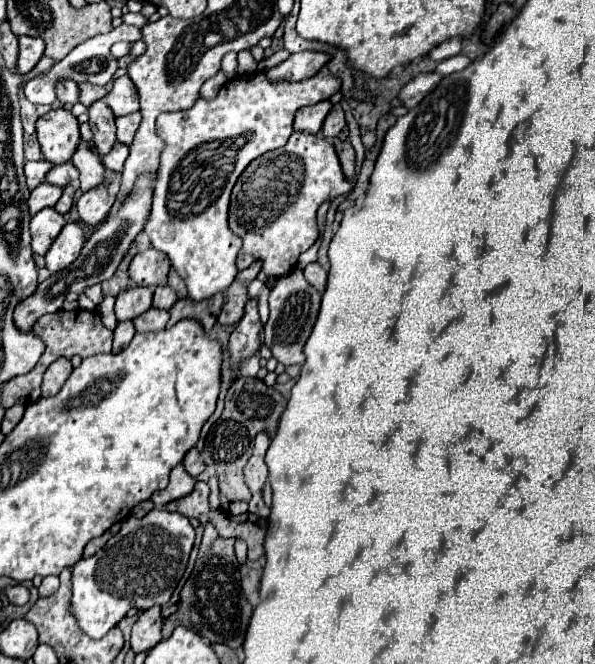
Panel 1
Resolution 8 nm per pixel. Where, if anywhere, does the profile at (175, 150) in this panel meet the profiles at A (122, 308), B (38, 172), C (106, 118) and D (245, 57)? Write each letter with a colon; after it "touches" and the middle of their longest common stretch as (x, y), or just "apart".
A: apart
B: apart
C: apart
D: touches (247, 76)

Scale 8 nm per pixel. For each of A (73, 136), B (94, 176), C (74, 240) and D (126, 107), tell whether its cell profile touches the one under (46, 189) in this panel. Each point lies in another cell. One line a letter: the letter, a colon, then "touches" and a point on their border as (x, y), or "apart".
A: apart
B: apart
C: apart
D: apart

